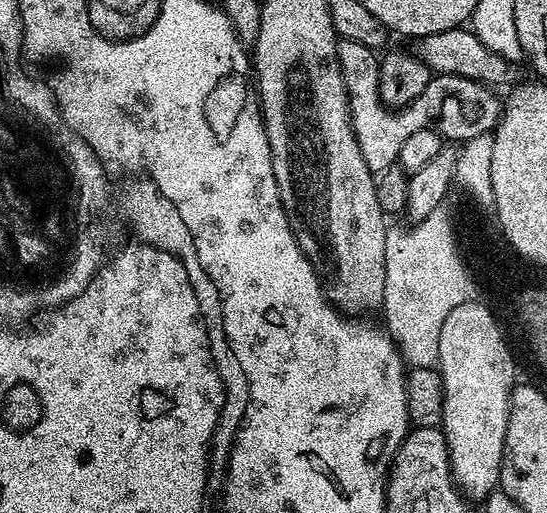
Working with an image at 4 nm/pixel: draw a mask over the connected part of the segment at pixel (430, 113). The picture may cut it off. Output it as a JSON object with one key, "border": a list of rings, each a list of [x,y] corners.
{"border":[[[339,39],[337,57],[343,70],[343,80],[347,82],[347,108],[351,110],[351,127],[355,130],[357,145],[361,145],[361,153],[365,157],[365,165],[369,165],[372,175],[378,177],[390,167],[399,162],[401,145],[413,137],[413,133],[434,128],[435,123],[443,122],[441,131],[444,136],[458,141],[466,141],[478,135],[490,135],[499,124],[501,114],[501,99],[488,84],[478,83],[476,79],[466,79],[460,75],[435,75],[431,78],[425,91],[406,107],[392,109],[384,107],[383,94],[379,92],[379,65],[380,56],[374,50],[359,44],[357,41]]]}

